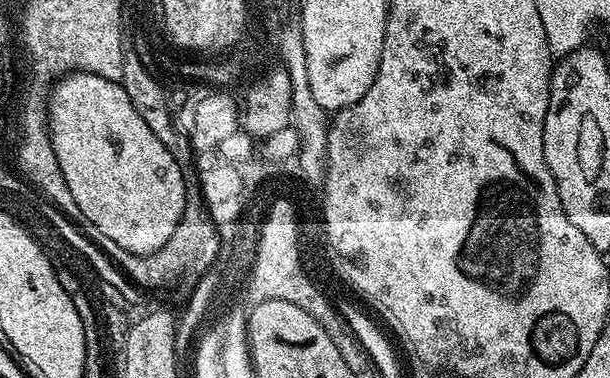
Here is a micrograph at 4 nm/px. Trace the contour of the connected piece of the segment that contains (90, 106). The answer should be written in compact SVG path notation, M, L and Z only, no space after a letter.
M96 74L88 78L70 78L65 85L59 86L55 107L59 119L55 121L53 132L67 169L67 182L73 183L75 198L80 198L90 225L105 232L109 240L121 244L121 248L129 252L156 254L167 244L169 236L173 236L187 203L183 173L177 160L173 160L167 143L155 135L145 120L141 120L141 112L133 108L133 100L129 100L129 92L125 92L122 81L110 82Z

